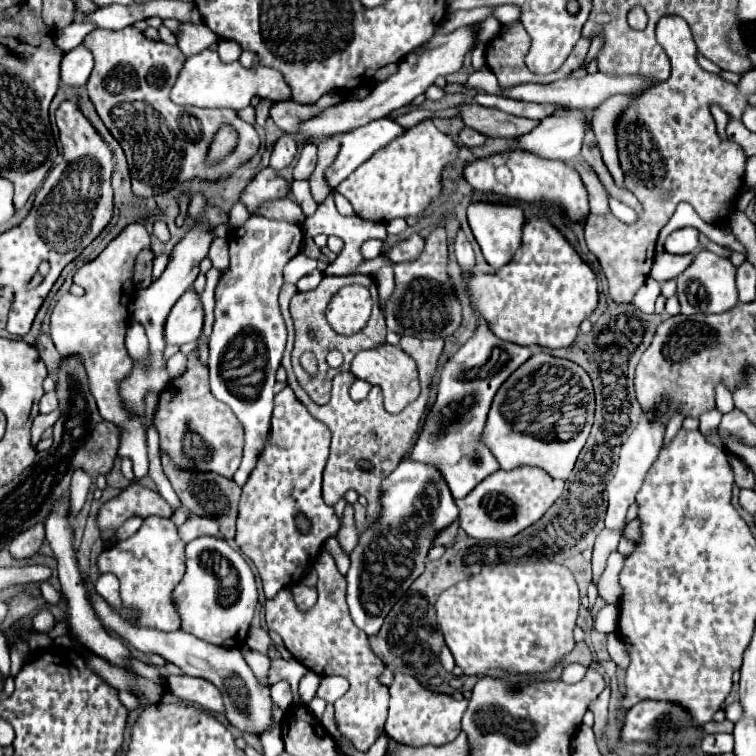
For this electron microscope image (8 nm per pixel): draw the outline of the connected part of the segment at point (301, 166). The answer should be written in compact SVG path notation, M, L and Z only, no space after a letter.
M305 143L303 149L301 149L301 155L299 155L299 161L295 165L293 177L295 179L309 179L315 165L317 165L317 145Z

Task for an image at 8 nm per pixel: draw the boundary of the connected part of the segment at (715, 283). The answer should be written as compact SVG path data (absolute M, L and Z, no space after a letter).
M701 251L695 255L693 263L677 277L677 297L683 315L693 313L723 313L737 305L735 287L735 267L729 259L719 257L711 251Z

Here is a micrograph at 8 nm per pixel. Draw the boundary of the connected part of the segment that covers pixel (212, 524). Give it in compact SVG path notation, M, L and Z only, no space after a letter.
M191 517L187 519L181 527L179 527L179 537L183 543L189 543L195 537L201 535L219 535L217 531L217 521L213 519L205 519L205 517Z

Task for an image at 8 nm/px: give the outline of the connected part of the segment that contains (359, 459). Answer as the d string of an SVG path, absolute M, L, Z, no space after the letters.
M283 285L281 293L279 293L279 307L281 307L283 319L287 323L287 331L289 331L289 339L287 339L287 347L285 347L285 355L283 355L281 365L287 369L289 387L295 391L297 399L307 407L307 411L315 419L325 423L333 435L331 437L331 455L329 455L327 467L323 471L323 501L333 507L349 489L355 489L357 493L367 497L367 501L369 501L367 523L373 525L373 521L377 521L377 517L381 513L381 481L389 473L393 473L393 467L397 467L401 463L401 459L411 451L411 447L417 439L417 433L421 429L421 417L425 415L429 391L431 391L431 379L437 371L437 363L439 363L439 357L443 353L443 339L417 339L417 337L407 337L407 335L401 337L401 349L415 359L415 363L419 367L419 379L421 379L421 395L411 405L407 405L403 409L403 413L397 413L397 415L385 413L383 397L377 391L377 387L373 387L369 391L367 399L363 399L359 403L353 401L349 397L349 385L355 381L353 373L335 375L329 403L317 405L305 393L305 389L299 385L299 381L291 369L291 349L293 349L295 331L293 331L293 321L289 315L289 301L295 293L297 293L295 285Z

